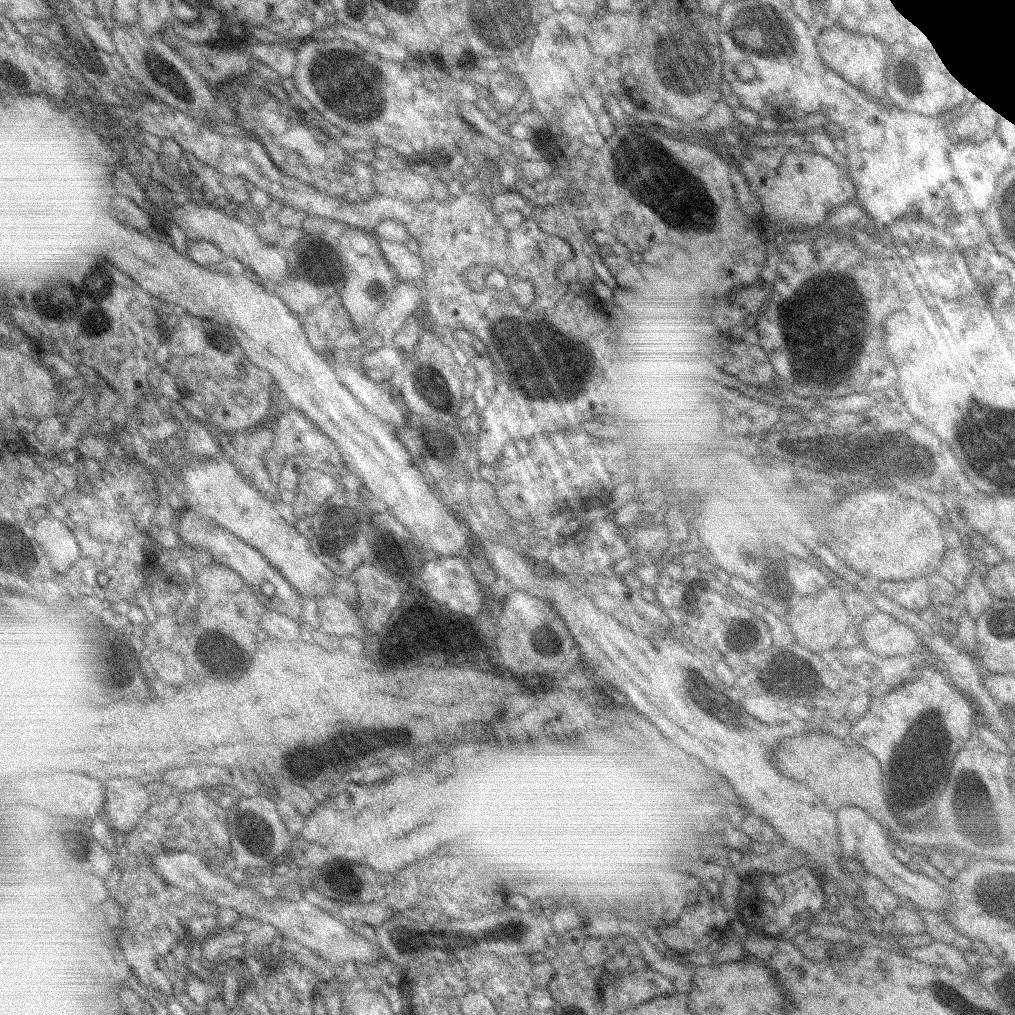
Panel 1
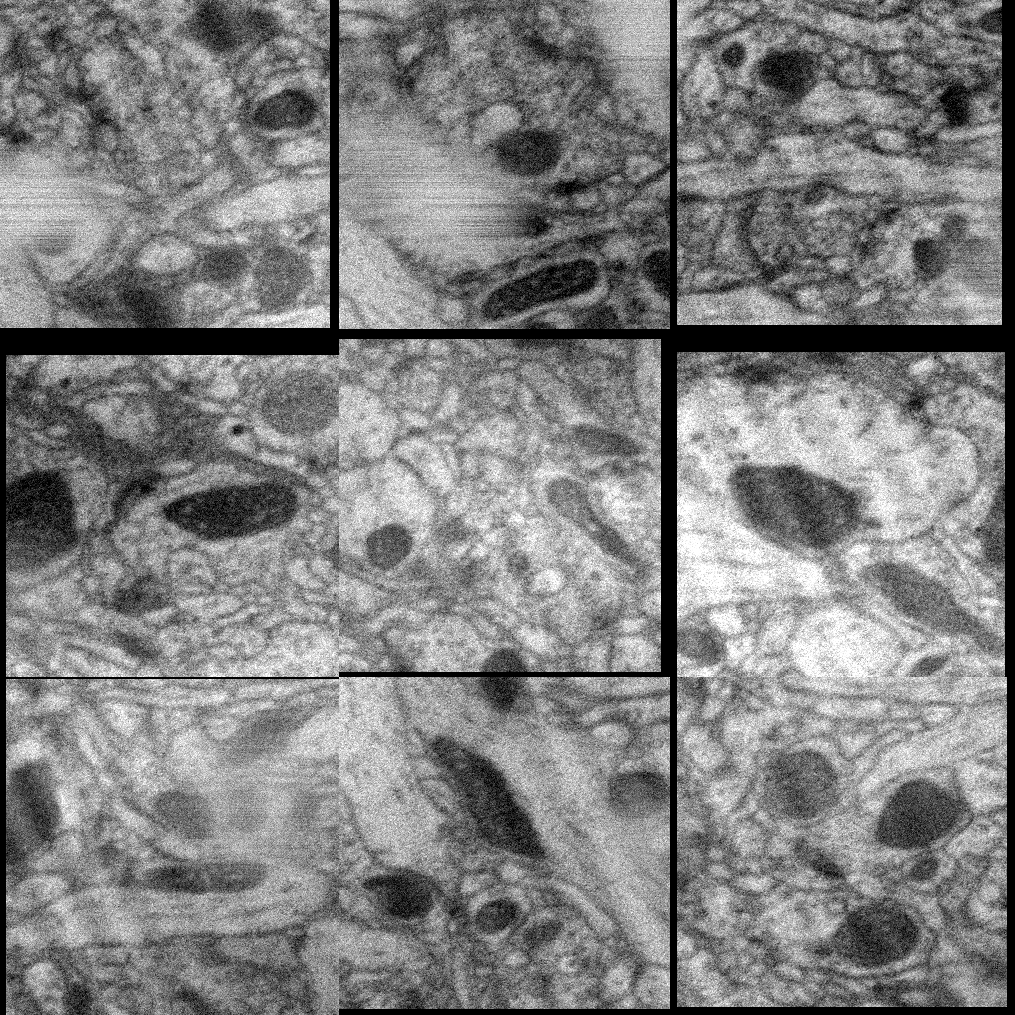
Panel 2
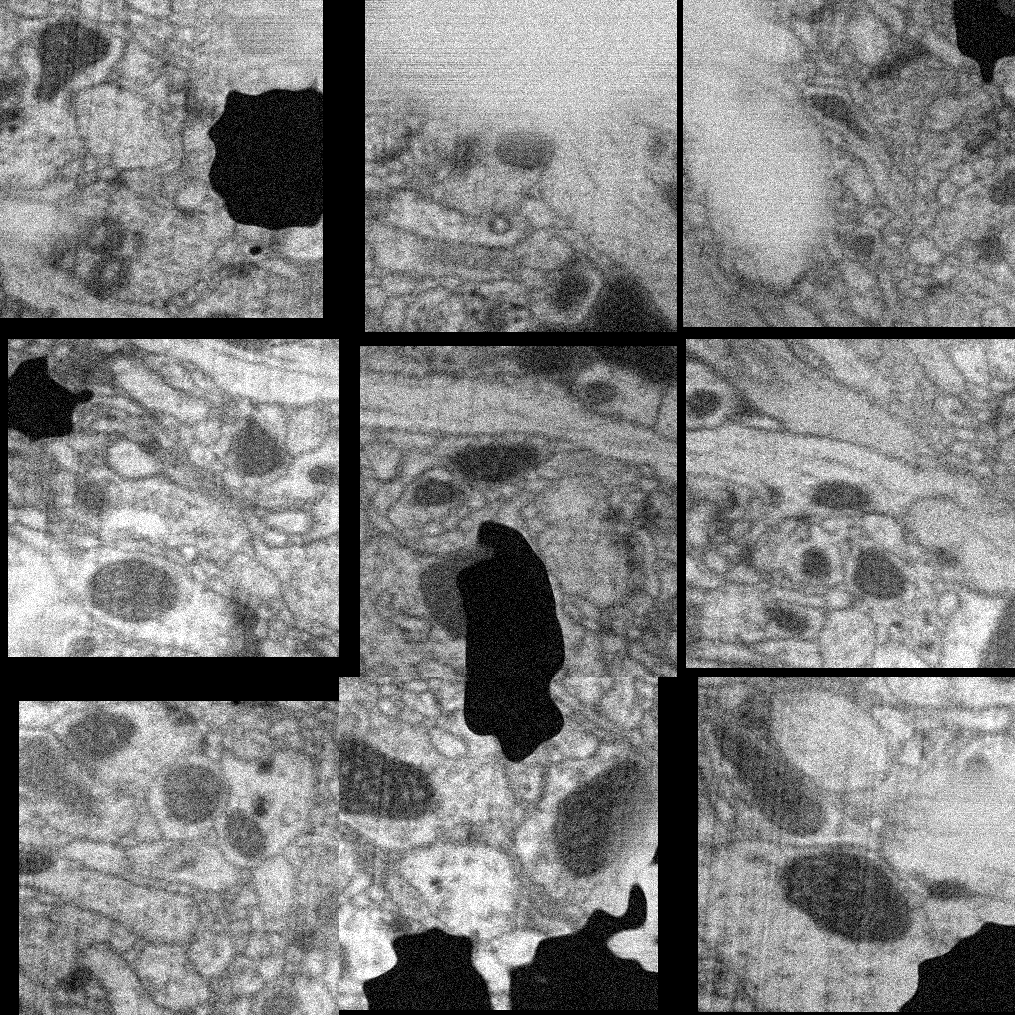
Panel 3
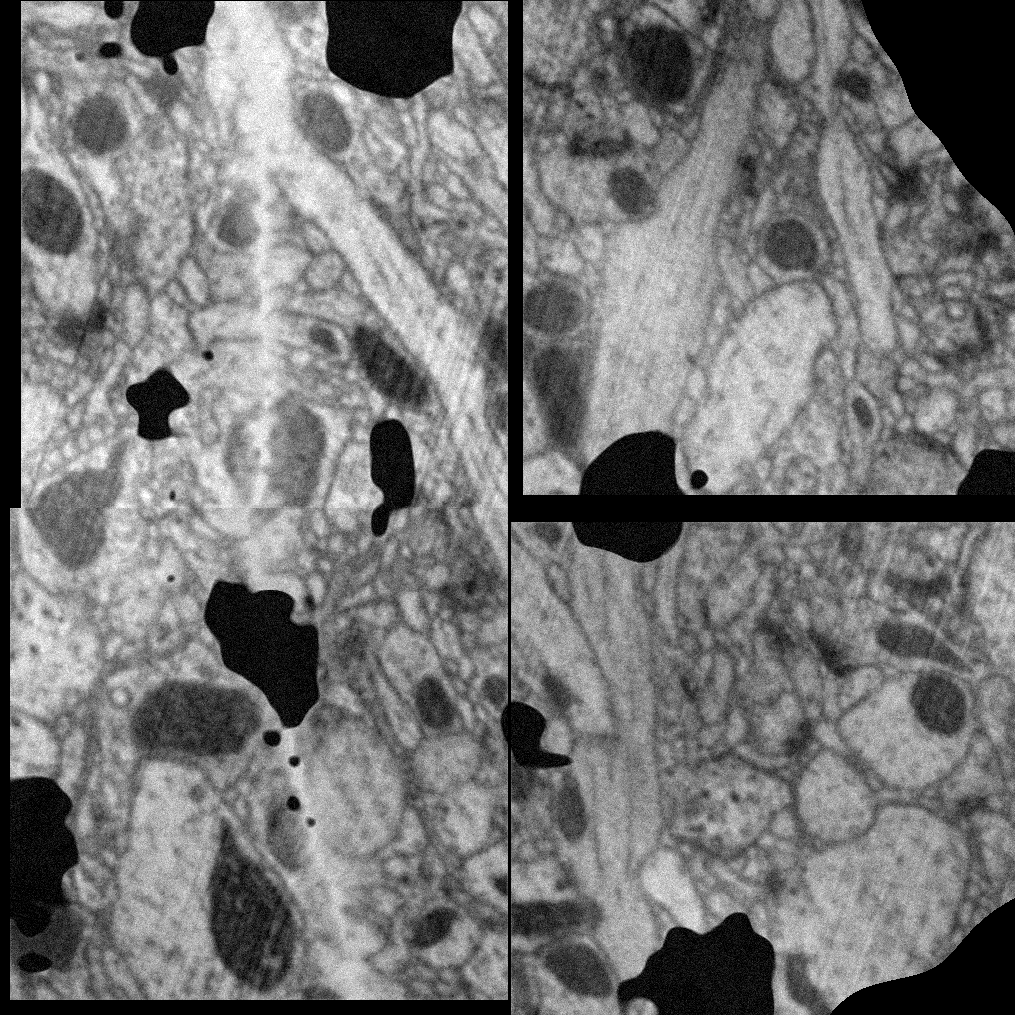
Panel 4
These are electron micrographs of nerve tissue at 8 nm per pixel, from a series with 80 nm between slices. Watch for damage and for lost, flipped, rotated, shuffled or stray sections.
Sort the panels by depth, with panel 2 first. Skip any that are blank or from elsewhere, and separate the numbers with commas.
2, 1, 3, 4

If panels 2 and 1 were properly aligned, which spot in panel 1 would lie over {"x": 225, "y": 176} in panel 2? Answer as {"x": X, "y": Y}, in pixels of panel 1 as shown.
{"x": 445, "y": 482}

